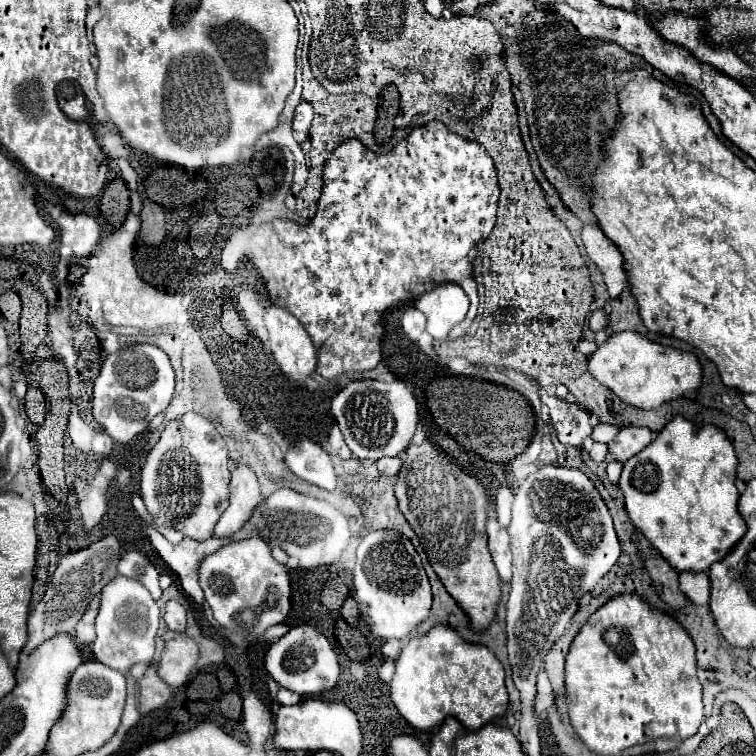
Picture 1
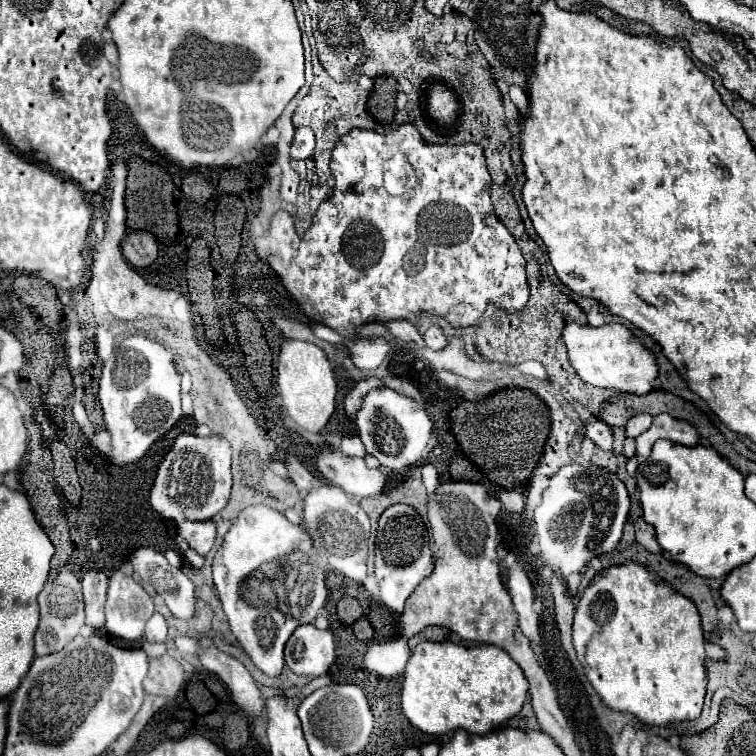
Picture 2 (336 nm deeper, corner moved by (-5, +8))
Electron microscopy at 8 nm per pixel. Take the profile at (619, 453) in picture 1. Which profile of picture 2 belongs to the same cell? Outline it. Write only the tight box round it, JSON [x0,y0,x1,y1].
[636,414,698,458]

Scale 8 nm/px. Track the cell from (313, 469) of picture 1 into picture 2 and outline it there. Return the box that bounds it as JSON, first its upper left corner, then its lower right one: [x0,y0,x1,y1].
[316,448,386,498]

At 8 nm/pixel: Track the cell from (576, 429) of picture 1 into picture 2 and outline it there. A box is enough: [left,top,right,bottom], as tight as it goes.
[586,420,612,450]

